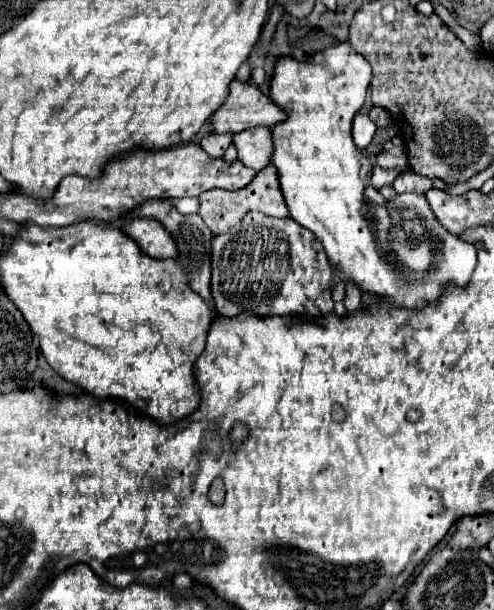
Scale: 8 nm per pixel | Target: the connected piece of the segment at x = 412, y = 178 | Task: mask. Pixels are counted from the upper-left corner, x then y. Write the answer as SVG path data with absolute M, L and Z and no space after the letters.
M406 170L398 178L398 194L404 194L404 192L410 192L410 194L422 192L424 194L434 186L434 182L436 182L436 178L426 178L422 174Z

